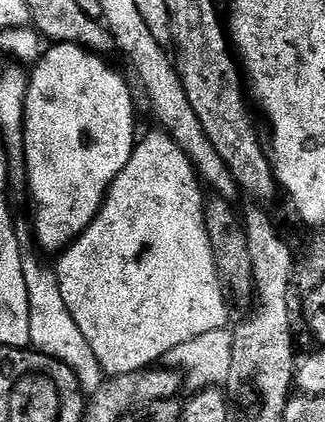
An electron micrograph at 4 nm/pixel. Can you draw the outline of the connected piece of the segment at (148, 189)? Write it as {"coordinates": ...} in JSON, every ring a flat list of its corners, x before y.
{"coordinates":[[164,130,153,131,145,140,143,139,134,146,131,161,125,166,123,173,119,173,117,180,109,187,105,204,102,205,100,213,93,218,93,224,60,252,61,260,58,261,57,267,55,266,57,284,63,293,63,301,69,312,75,317,83,337,87,337,97,358,97,364,101,366,102,372,109,377,146,370,158,361,164,360,165,354,171,349,183,345,195,337,203,337,203,333,220,331,226,326,225,319,219,315,219,312,223,309,226,310,227,296,221,286,221,280,217,278,217,262,213,256,213,242,209,239,209,227,207,222,205,223,205,199,201,196,203,183,183,148]]}

